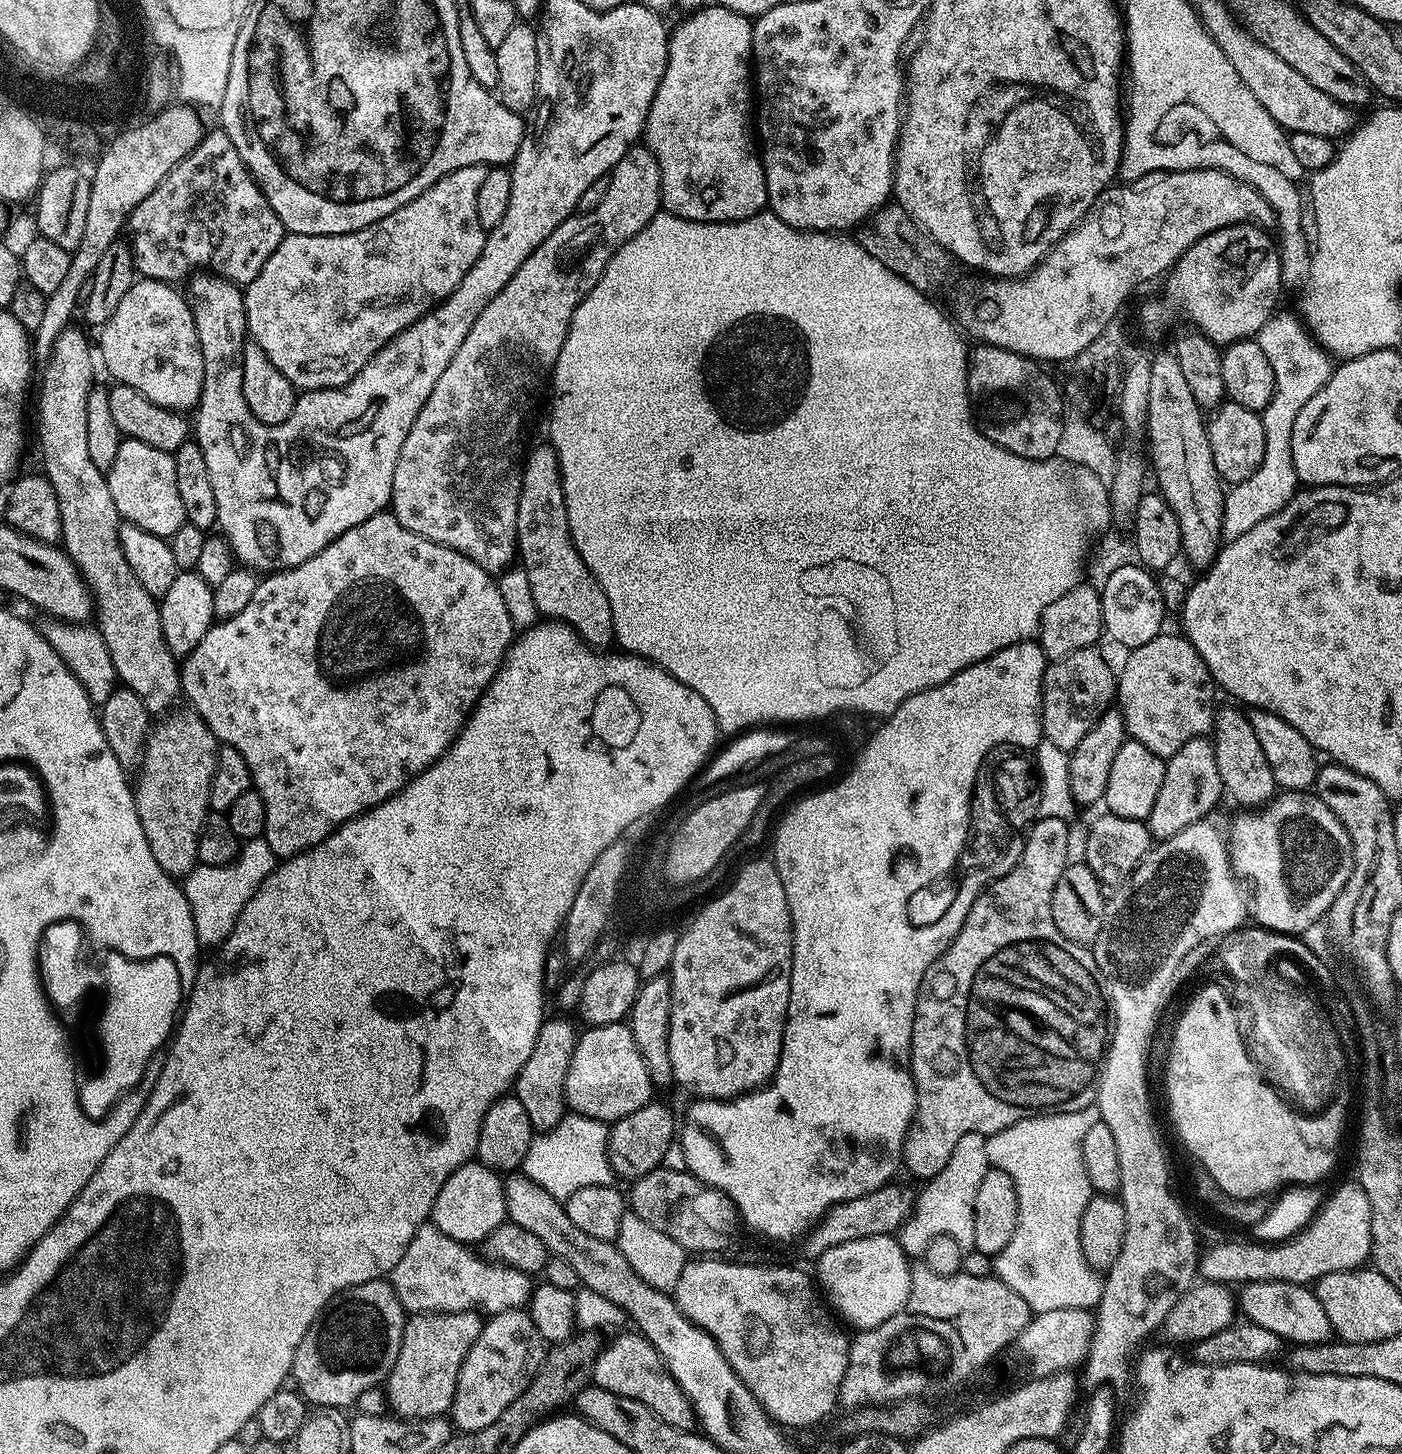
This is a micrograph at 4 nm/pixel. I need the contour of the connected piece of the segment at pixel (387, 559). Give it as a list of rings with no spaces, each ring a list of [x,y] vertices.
[[[388,510],[346,530],[346,534],[334,538],[322,551],[314,554],[314,558],[306,558],[306,562],[298,566],[276,570],[265,576],[268,577],[260,580],[258,590],[254,590],[254,598],[250,598],[247,606],[242,606],[238,614],[213,623],[206,638],[202,638],[202,642],[198,642],[198,646],[183,657],[180,686],[183,699],[192,703],[191,711],[203,720],[217,741],[228,744],[238,750],[242,758],[246,758],[252,787],[266,806],[266,826],[262,838],[277,858],[287,858],[320,844],[348,820],[377,808],[395,792],[401,792],[415,776],[425,772],[447,752],[455,743],[456,736],[463,731],[488,684],[504,665],[504,658],[514,639],[514,625],[506,610],[506,602],[502,602],[500,585],[493,573],[450,546],[430,542],[430,538],[422,538],[406,530],[406,526],[402,526]]]

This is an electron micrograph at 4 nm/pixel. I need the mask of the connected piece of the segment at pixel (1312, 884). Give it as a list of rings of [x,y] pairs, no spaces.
[[[1281,791],[1279,795],[1268,801],[1261,810],[1244,810],[1241,816],[1232,824],[1232,836],[1227,841],[1228,855],[1234,865],[1234,872],[1237,877],[1246,879],[1252,883],[1252,896],[1250,892],[1250,916],[1252,916],[1257,925],[1261,928],[1268,928],[1272,932],[1286,932],[1289,934],[1301,934],[1307,928],[1315,926],[1319,920],[1323,921],[1327,917],[1332,903],[1338,898],[1338,894],[1346,886],[1346,882],[1352,873],[1352,843],[1350,842],[1350,834],[1342,826],[1342,822],[1334,814],[1334,810],[1330,810],[1330,806],[1326,806],[1326,802],[1322,802],[1319,796],[1311,791],[1302,792]]]

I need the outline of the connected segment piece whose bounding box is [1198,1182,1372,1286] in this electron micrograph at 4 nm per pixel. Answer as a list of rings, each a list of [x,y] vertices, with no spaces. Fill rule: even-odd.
[[[1352,1182],[1352,1184],[1340,1184],[1332,1192],[1332,1197],[1330,1195],[1323,1201],[1320,1206],[1319,1211],[1309,1221],[1307,1227],[1301,1229],[1300,1232],[1295,1233],[1288,1240],[1281,1240],[1279,1243],[1267,1243],[1267,1242],[1251,1242],[1252,1244],[1247,1244],[1244,1240],[1228,1240],[1228,1238],[1221,1239],[1219,1244],[1213,1244],[1207,1249],[1208,1253],[1201,1255],[1198,1260],[1198,1272],[1201,1277],[1207,1283],[1210,1284],[1222,1284],[1225,1286],[1243,1286],[1249,1284],[1250,1282],[1266,1282],[1267,1280],[1281,1280],[1282,1282],[1290,1282],[1291,1284],[1302,1284],[1305,1286],[1311,1285],[1317,1280],[1321,1280],[1326,1274],[1334,1274],[1335,1272],[1350,1272],[1361,1266],[1367,1265],[1369,1263],[1372,1254],[1372,1231],[1370,1230],[1370,1198],[1366,1198],[1366,1190],[1362,1190],[1362,1186],[1358,1182]]]

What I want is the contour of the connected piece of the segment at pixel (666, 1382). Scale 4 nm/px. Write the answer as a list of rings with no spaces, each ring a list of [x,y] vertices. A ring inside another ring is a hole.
[[[620,1336],[612,1345],[601,1347],[596,1356],[592,1371],[592,1384],[602,1390],[610,1390],[610,1394],[622,1394],[622,1398],[634,1398],[634,1402],[642,1402],[662,1422],[670,1422],[678,1430],[693,1431],[694,1409],[686,1394],[678,1386],[678,1382],[668,1373],[668,1369],[660,1363],[658,1350],[643,1336]]]

